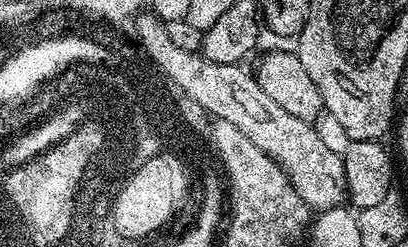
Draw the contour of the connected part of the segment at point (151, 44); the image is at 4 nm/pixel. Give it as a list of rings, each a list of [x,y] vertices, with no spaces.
[[[149,18],[146,23],[148,25],[144,25],[144,29],[146,27],[148,29],[143,33],[145,44],[148,45],[148,49],[151,49],[151,53],[157,53],[160,57],[167,59],[164,69],[168,69],[168,73],[176,73],[176,81],[180,81],[180,85],[184,86],[184,89],[198,100],[197,110],[206,111],[209,118],[226,119],[226,123],[238,127],[238,131],[242,131],[242,135],[246,135],[246,139],[250,139],[250,143],[254,143],[254,147],[258,147],[266,155],[273,157],[284,168],[285,175],[298,191],[298,195],[302,195],[309,210],[338,209],[345,204],[346,178],[343,156],[330,151],[330,148],[322,143],[315,124],[298,119],[298,115],[290,115],[283,107],[278,107],[278,103],[274,103],[274,99],[270,99],[270,95],[266,95],[266,91],[262,91],[255,76],[249,70],[247,73],[244,67],[226,63],[210,63],[210,59],[206,59],[199,52],[191,53],[178,47],[167,35],[165,24],[162,21],[154,22],[152,18]]]

